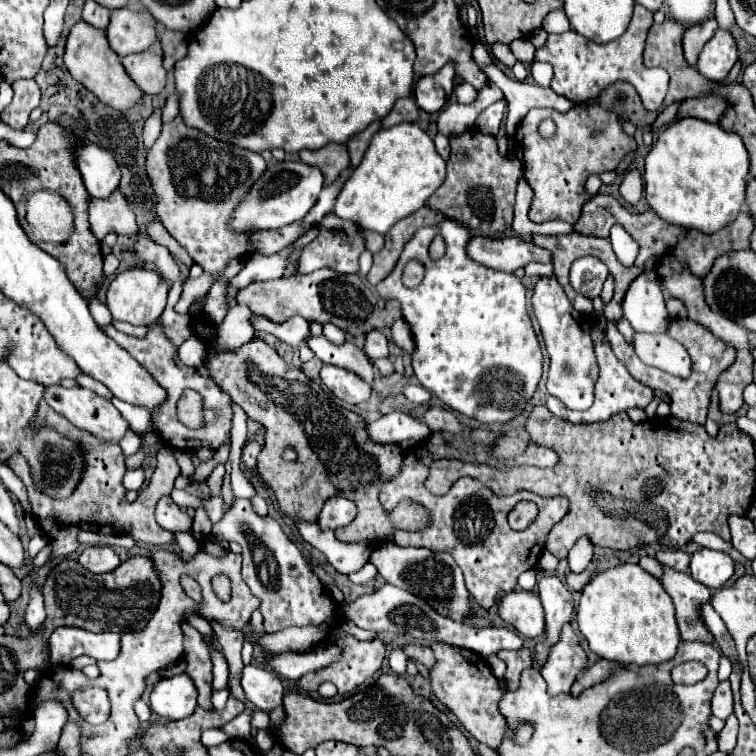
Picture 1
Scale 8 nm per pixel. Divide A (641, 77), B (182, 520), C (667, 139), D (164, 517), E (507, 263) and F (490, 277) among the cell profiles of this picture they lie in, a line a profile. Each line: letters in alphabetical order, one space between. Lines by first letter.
A
B D
C
E
F

